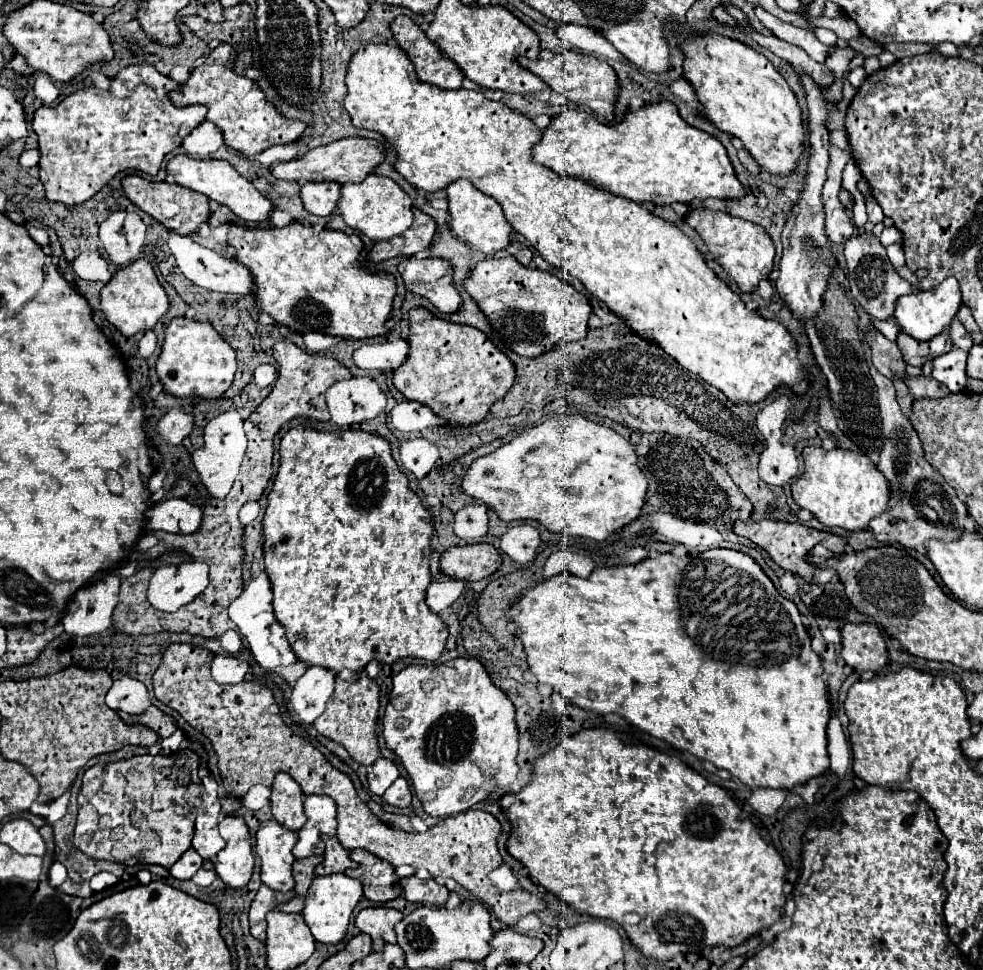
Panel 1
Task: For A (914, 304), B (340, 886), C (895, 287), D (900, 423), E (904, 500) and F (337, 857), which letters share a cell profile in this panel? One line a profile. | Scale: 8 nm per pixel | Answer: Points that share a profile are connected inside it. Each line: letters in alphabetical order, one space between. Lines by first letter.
A
B
C
D E
F

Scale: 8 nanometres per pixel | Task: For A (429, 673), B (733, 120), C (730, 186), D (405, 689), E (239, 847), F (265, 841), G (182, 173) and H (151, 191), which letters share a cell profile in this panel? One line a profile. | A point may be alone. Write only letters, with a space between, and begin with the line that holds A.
A D
B
C
E
F
G
H

